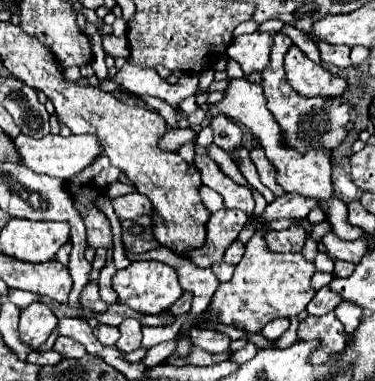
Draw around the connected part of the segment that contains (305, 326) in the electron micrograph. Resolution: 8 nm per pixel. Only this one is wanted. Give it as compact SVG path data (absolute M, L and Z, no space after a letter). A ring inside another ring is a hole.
M333 312L323 316L307 316L299 324L299 340L321 340L319 350L311 354L313 364L325 364L331 354L337 354L345 346L345 330Z

